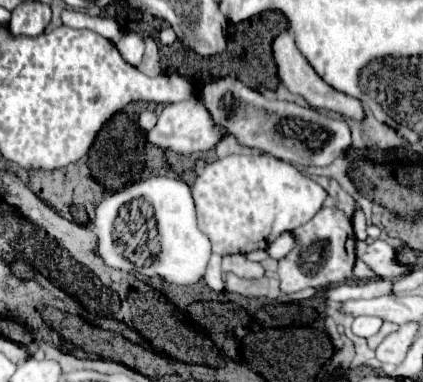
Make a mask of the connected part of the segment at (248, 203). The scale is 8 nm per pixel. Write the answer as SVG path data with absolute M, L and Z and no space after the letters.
M216 148L220 152L218 161L210 163L194 181L192 195L198 211L198 229L208 235L212 251L218 255L248 253L250 247L268 247L278 235L292 231L308 223L322 207L326 191L310 177L302 175L294 165L267 155L253 155L253 152L237 152L237 148Z

